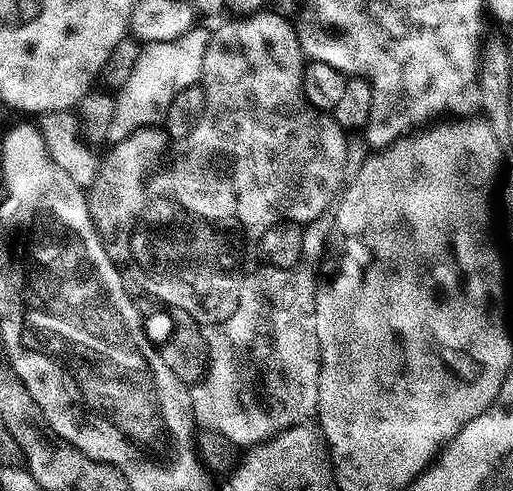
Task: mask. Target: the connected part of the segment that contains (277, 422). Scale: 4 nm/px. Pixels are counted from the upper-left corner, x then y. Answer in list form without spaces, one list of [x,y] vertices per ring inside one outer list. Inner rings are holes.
[[[306,266],[296,268],[283,268],[281,270],[255,271],[244,282],[240,290],[240,302],[236,310],[227,320],[221,320],[218,324],[209,325],[204,332],[206,368],[204,375],[190,388],[190,412],[194,416],[195,425],[207,432],[215,432],[225,438],[231,446],[249,446],[270,440],[277,432],[307,423],[318,411],[318,379],[320,378],[320,354],[318,353],[318,338],[316,336],[316,276],[306,269]]]

